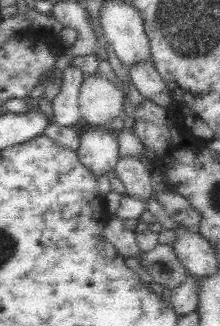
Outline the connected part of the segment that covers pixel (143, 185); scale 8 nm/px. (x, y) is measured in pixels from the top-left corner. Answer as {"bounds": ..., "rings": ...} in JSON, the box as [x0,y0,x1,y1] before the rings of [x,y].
{"bounds":[116,156,154,204],"rings":[[[136,156],[120,158],[116,164],[116,174],[119,181],[122,181],[125,192],[129,196],[141,200],[147,204],[154,195],[151,188],[151,173],[147,170],[144,162],[141,162]]]}

